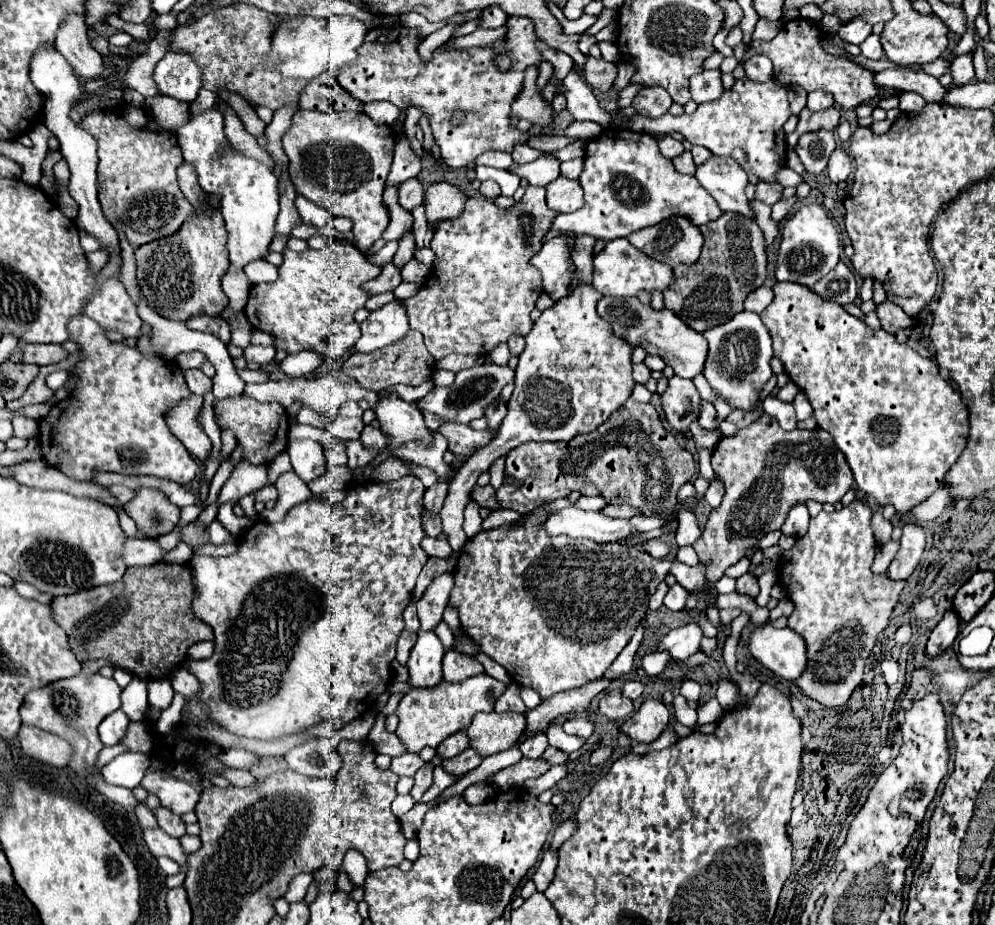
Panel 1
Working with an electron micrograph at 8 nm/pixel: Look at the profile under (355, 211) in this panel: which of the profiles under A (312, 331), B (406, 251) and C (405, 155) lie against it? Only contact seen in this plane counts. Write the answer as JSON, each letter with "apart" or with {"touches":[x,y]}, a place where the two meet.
{"A":{"touches":[359,249]},"B":"apart","C":{"touches":[391,163]}}

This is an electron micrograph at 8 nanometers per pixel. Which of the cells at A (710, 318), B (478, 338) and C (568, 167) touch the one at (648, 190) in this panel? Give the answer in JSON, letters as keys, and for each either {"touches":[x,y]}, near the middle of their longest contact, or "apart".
{"A":{"touches":[712,220]},"B":{"touches":[553,220]},"C":{"touches":[583,167]}}

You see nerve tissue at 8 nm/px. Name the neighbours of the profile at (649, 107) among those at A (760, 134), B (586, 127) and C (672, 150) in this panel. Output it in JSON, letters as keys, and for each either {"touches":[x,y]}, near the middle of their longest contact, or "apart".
{"A":{"touches":[649,117]},"B":"apart","C":"apart"}

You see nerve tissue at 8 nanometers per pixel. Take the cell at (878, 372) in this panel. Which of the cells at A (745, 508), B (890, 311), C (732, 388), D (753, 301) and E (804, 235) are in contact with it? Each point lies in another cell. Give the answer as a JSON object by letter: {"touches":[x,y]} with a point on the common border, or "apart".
{"A":{"touches":[840,451]},"B":{"touches":[887,331]},"C":{"touches":[768,333]},"D":{"touches":[770,302]},"E":{"touches":[793,282]}}

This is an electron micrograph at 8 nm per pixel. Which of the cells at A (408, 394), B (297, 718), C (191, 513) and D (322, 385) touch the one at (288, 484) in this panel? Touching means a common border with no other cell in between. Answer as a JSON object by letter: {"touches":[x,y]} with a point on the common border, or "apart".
{"A":"apart","B":{"touches":[286,513]},"C":"apart","D":"apart"}

